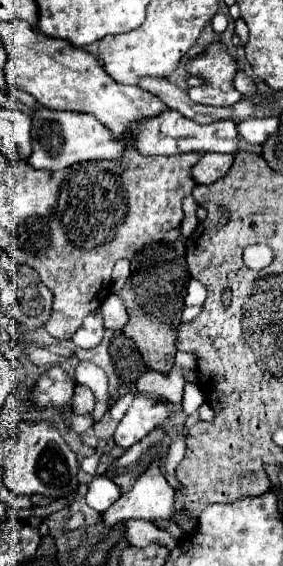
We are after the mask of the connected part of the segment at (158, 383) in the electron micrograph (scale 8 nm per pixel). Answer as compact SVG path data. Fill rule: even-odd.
M173 367L171 374L167 374L167 376L147 370L137 378L135 386L137 386L139 394L153 394L153 396L161 396L163 400L167 400L171 404L181 404L185 378L176 367Z

